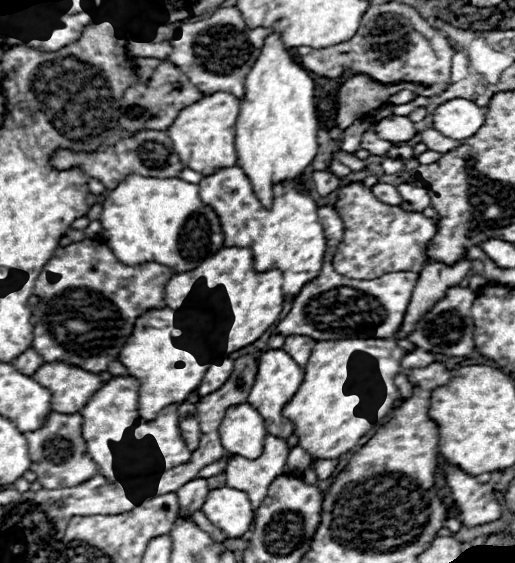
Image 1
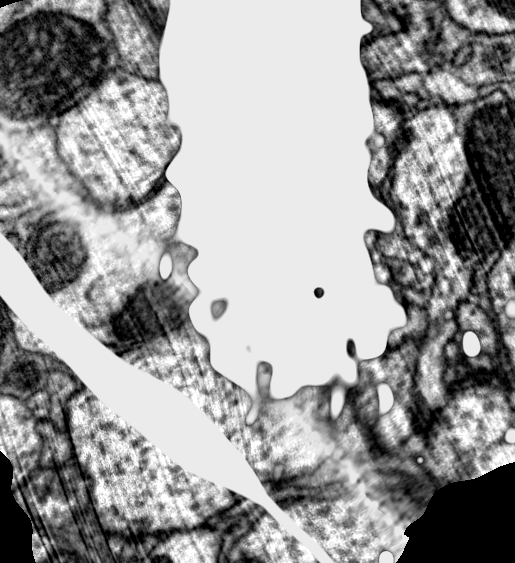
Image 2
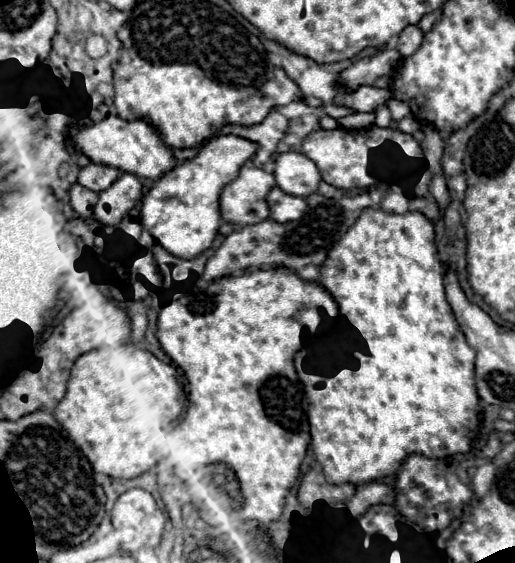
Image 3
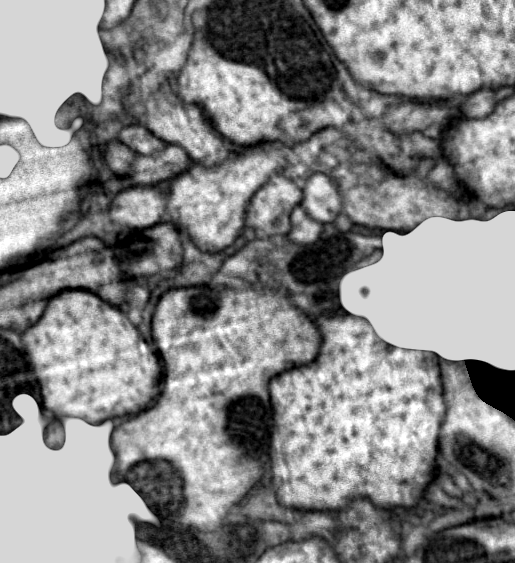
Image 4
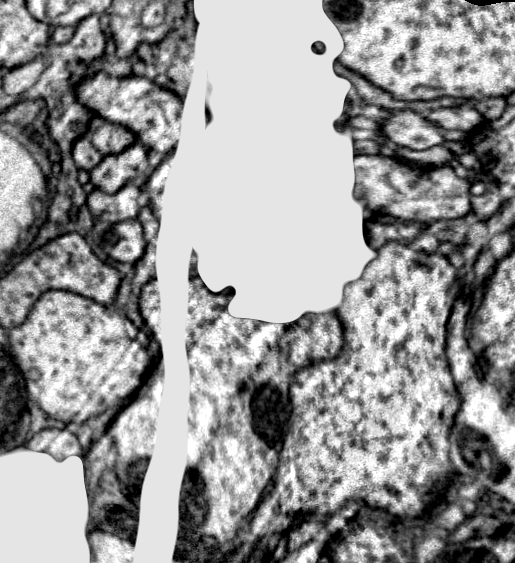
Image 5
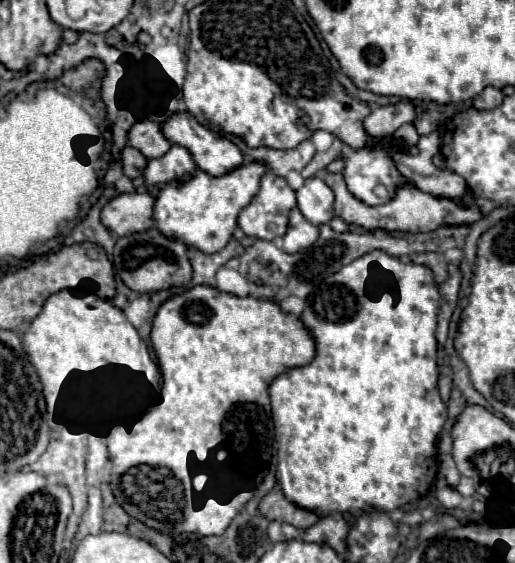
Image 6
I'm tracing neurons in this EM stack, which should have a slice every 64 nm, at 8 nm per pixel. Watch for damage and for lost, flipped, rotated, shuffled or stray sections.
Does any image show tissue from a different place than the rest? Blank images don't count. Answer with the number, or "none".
1

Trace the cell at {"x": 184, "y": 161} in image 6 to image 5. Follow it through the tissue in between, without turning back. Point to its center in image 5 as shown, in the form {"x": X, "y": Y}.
{"x": 112, "y": 173}

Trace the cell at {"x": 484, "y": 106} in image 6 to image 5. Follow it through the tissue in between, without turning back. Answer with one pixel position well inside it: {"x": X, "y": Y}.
{"x": 492, "y": 108}

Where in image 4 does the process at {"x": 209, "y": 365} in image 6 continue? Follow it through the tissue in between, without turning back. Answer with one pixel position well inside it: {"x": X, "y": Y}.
{"x": 187, "y": 460}

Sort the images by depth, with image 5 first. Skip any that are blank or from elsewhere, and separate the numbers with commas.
5, 3, 4, 2, 6

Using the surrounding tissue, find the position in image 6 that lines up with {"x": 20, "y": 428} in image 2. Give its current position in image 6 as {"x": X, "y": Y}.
{"x": 294, "y": 557}

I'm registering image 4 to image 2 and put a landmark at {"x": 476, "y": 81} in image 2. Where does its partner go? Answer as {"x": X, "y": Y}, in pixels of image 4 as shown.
{"x": 174, "y": 31}

